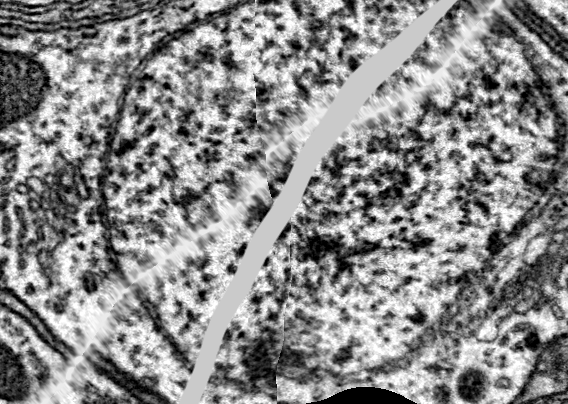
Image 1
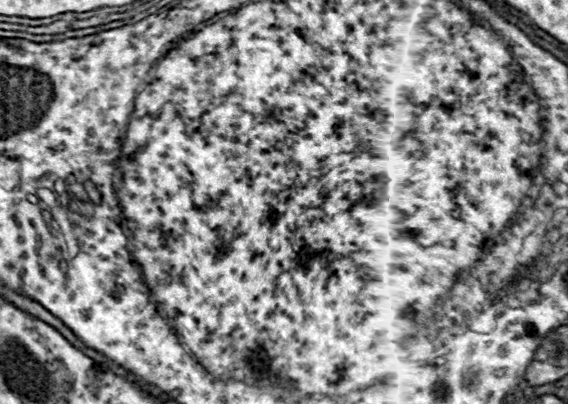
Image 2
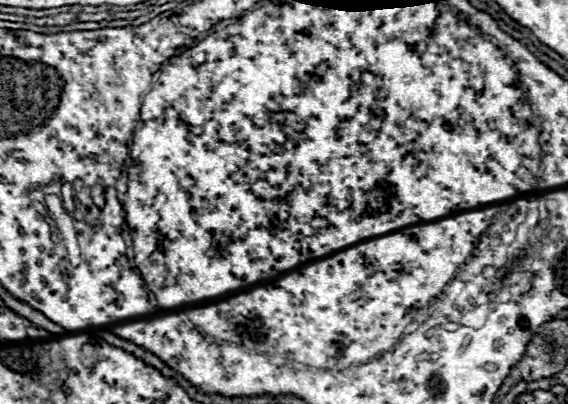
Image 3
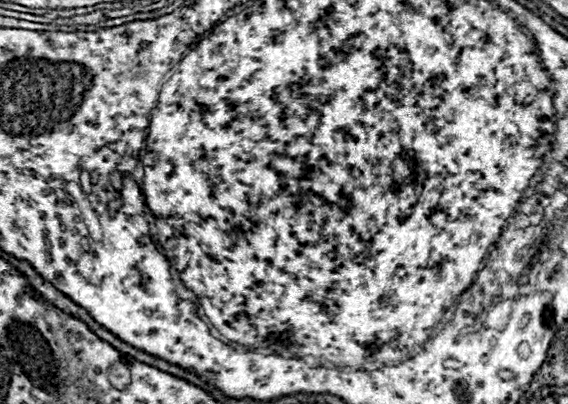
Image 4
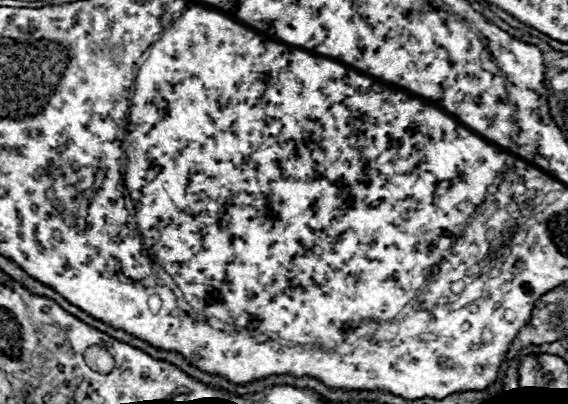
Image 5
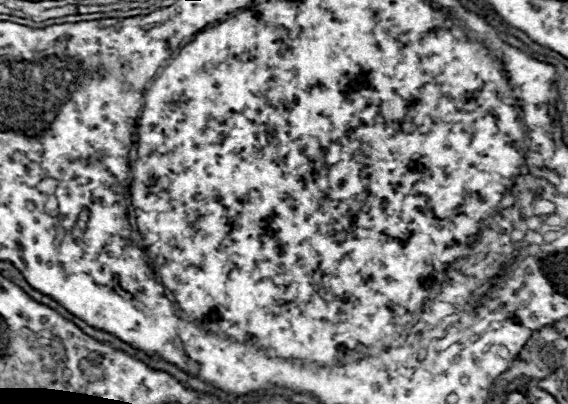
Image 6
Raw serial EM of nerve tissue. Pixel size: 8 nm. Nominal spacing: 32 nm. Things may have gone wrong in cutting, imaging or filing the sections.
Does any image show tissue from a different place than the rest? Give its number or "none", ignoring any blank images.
none

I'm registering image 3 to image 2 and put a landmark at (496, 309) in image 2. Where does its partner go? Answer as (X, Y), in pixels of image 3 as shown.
(490, 304)

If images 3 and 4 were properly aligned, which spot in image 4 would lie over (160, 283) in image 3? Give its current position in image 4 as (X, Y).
(183, 265)

